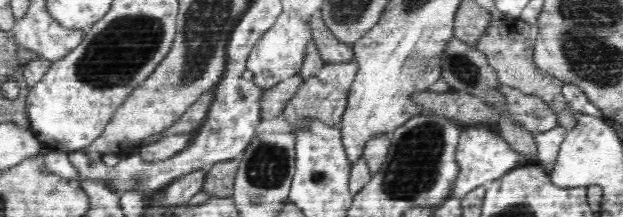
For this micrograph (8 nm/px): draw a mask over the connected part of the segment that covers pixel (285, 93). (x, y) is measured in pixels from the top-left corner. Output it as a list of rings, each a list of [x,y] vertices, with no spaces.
[[[295,74],[295,76],[287,78],[287,80],[279,82],[277,86],[263,90],[261,96],[261,117],[271,120],[283,115],[285,104],[293,98],[301,84],[303,84],[303,77],[300,74]]]

